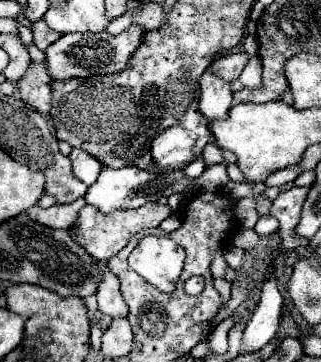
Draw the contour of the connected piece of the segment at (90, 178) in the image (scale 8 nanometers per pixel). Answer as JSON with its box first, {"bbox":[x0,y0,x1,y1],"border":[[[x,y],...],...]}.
{"bbox":[69,148,103,186],"border":[[[73,148],[71,154],[69,154],[69,160],[73,164],[73,174],[87,186],[91,186],[97,176],[99,176],[99,170],[103,168],[101,162],[97,162],[91,154],[79,150],[79,148]]]}

